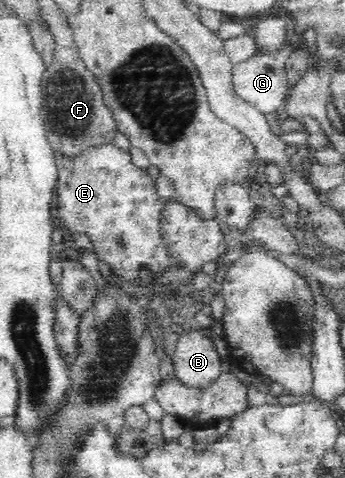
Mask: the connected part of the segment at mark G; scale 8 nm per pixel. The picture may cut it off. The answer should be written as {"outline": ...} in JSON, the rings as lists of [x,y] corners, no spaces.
{"outline":[[[281,46],[281,50],[275,52],[260,52],[254,58],[241,62],[232,68],[232,81],[234,89],[263,114],[269,112],[280,112],[285,105],[283,100],[287,96],[287,68],[285,63],[293,51],[293,47]]]}

